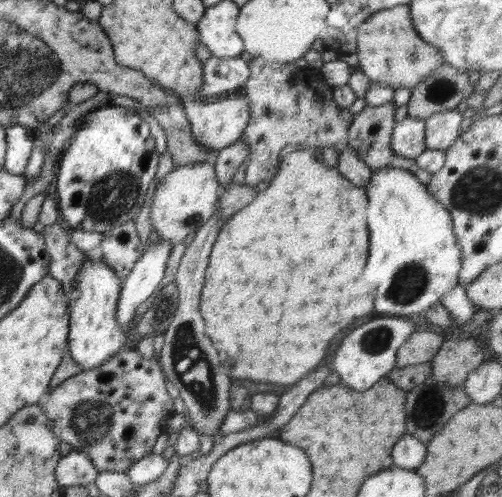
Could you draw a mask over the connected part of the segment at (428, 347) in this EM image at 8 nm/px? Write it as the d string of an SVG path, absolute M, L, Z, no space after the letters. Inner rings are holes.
M431 331L414 332L397 350L396 367L402 368L432 361L443 341L441 335Z

